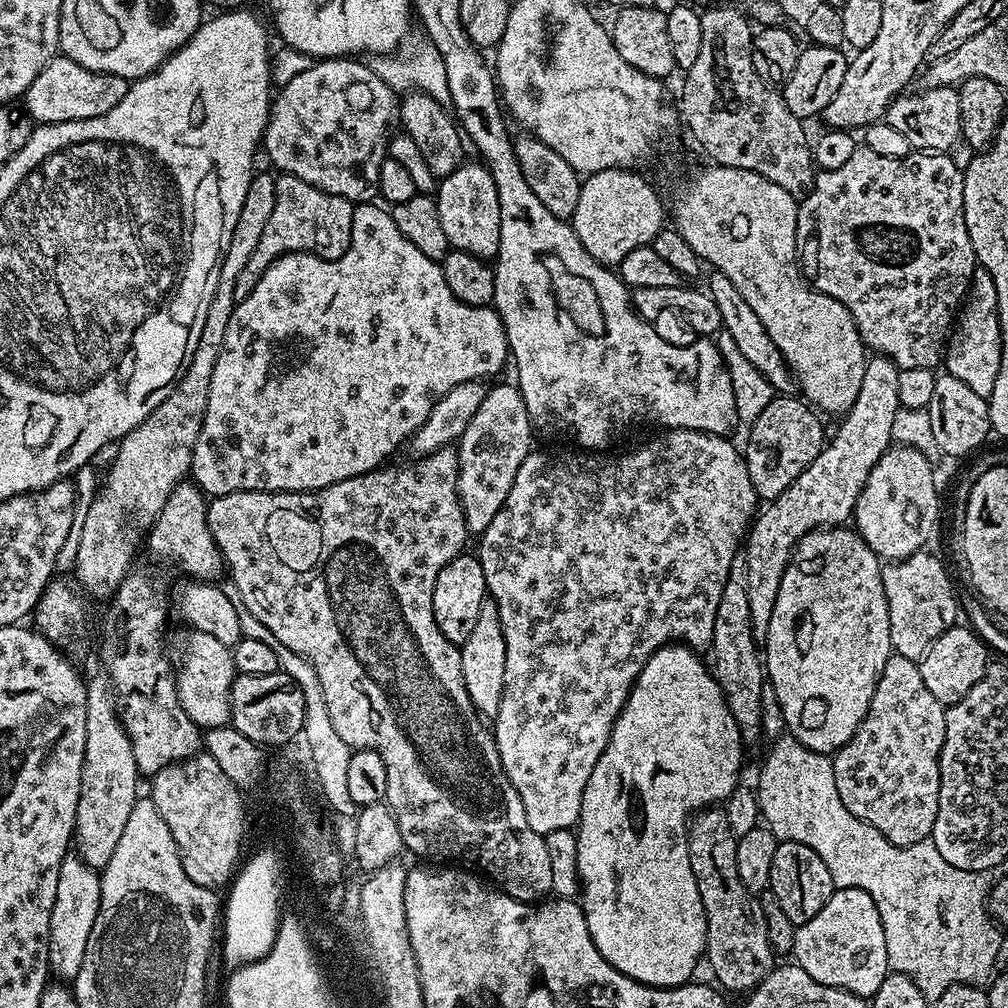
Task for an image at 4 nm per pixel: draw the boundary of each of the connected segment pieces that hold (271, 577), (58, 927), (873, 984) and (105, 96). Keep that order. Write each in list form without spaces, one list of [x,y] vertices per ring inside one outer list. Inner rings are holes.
[[[437,447],[421,455],[413,464],[389,463],[387,466],[377,466],[371,472],[351,476],[314,492],[231,492],[218,496],[208,504],[208,523],[212,526],[212,536],[220,547],[227,571],[232,571],[232,580],[240,591],[239,603],[244,603],[249,614],[262,627],[269,628],[285,644],[284,648],[289,653],[295,653],[311,664],[324,695],[328,718],[338,736],[352,750],[371,750],[384,763],[382,796],[396,820],[401,845],[405,849],[409,848],[416,856],[425,856],[428,859],[425,861],[447,862],[449,865],[471,870],[510,898],[532,902],[539,897],[536,895],[540,892],[540,883],[543,880],[545,883],[550,872],[550,868],[547,868],[550,857],[545,837],[540,837],[536,833],[539,831],[529,824],[518,794],[504,778],[493,733],[489,729],[487,732],[476,721],[474,713],[464,709],[469,707],[470,697],[461,674],[460,648],[443,636],[440,627],[433,622],[430,600],[426,595],[426,585],[430,577],[439,571],[441,565],[447,564],[465,551],[464,539],[469,539],[470,536],[464,525],[460,497],[456,495],[456,454],[451,447],[444,447]]]
[[[66,858],[60,863],[58,890],[48,923],[48,967],[57,972],[64,982],[75,981],[82,966],[86,942],[94,926],[96,912],[100,908],[100,876],[97,869],[91,868],[79,858]]]
[[[854,888],[833,891],[826,906],[822,906],[822,910],[814,914],[814,918],[797,927],[791,955],[795,963],[799,964],[802,970],[806,970],[810,978],[814,978],[814,982],[822,986],[839,988],[840,991],[857,998],[875,997],[879,993],[884,977],[890,972],[880,915],[877,914],[872,899]]]
[[[60,60],[54,61],[53,64],[52,61],[45,63],[38,78],[34,78],[34,82],[30,82],[30,86],[24,91],[23,107],[37,125],[68,125],[79,120],[104,116],[110,110],[114,110],[114,106],[118,106],[118,102],[122,102],[122,98],[128,93],[129,81],[121,79],[120,76],[90,72],[77,64]]]

